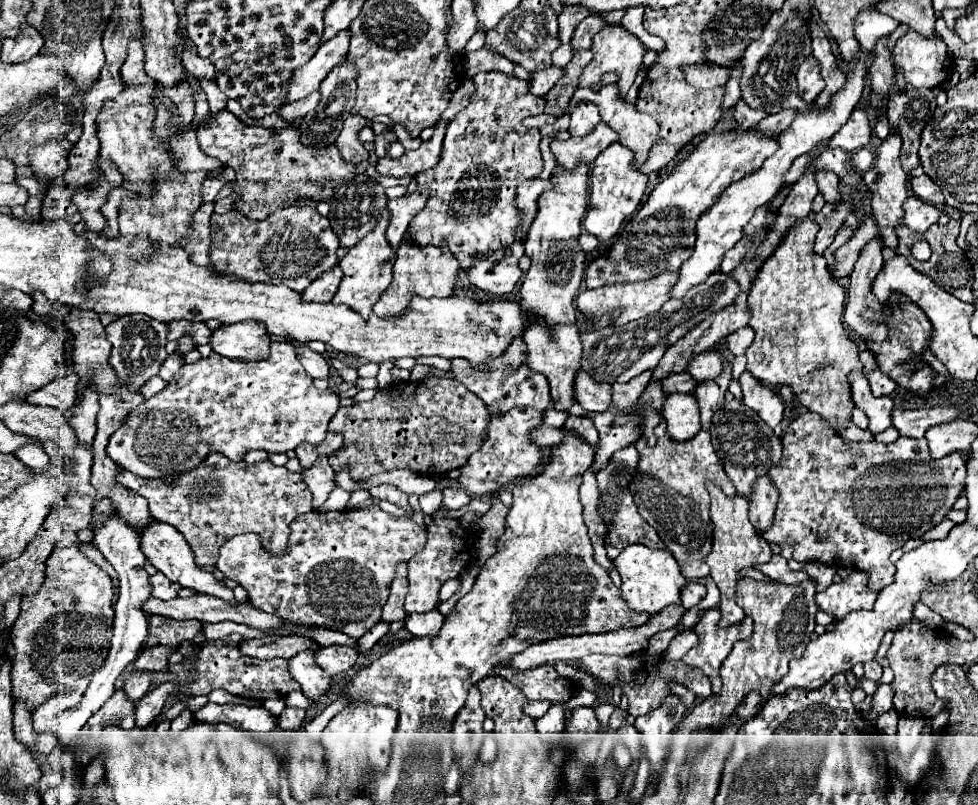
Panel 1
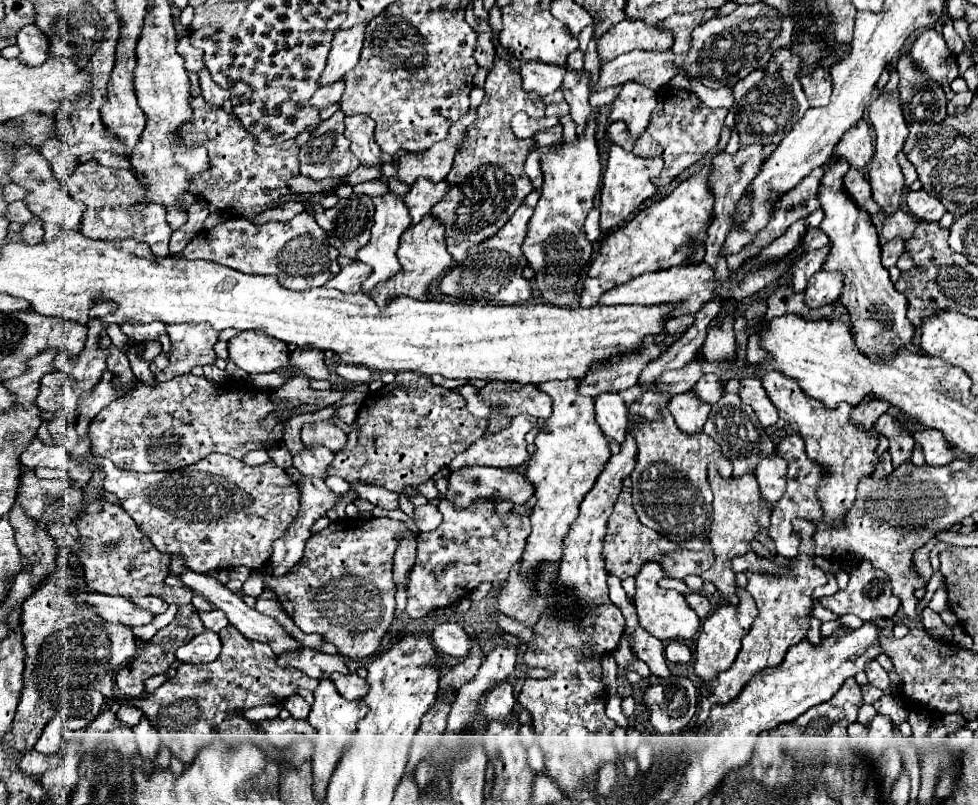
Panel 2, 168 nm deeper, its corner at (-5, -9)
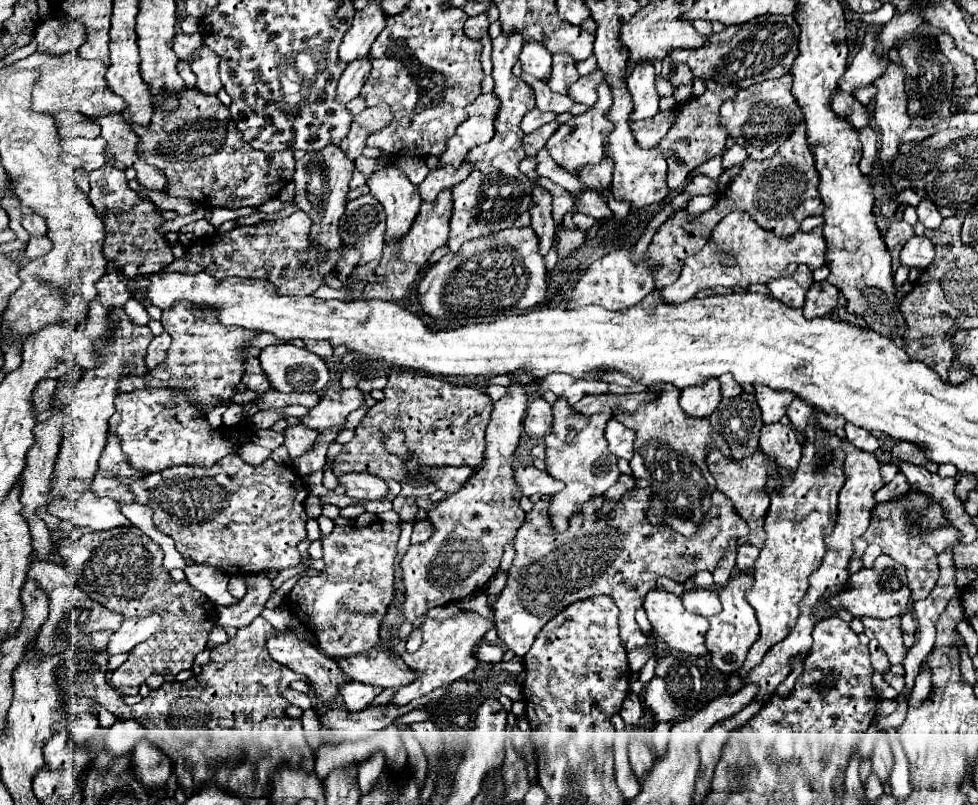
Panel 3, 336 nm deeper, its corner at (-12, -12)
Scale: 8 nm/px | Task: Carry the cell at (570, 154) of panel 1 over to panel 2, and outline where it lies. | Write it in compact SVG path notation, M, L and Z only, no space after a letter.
M612 122L612 124L608 126L608 132L606 132L606 136L604 136L604 146L608 146L610 142L622 146L626 152L632 150L634 138L628 134L624 122Z

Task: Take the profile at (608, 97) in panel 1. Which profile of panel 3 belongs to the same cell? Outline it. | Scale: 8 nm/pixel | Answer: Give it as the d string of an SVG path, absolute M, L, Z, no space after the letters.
M643 61L633 67L627 79L631 97L633 97L633 113L631 119L649 119L659 111L659 95L655 89L655 67L651 61Z

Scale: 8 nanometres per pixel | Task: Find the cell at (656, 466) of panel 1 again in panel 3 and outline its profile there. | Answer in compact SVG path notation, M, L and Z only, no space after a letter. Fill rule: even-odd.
M661 385L657 401L645 403L633 413L621 413L621 409L615 407L613 415L625 427L635 431L635 455L631 459L631 469L637 479L649 479L651 483L653 501L651 509L647 511L649 521L653 525L665 523L681 535L695 537L701 527L699 517L703 517L709 509L711 491L717 489L705 463L705 449L719 449L729 455L729 447L725 439L713 431L709 419L693 419L685 415L685 411L679 407L679 393L681 391L673 385ZM681 507L693 507L697 511L695 515L685 515L681 513Z

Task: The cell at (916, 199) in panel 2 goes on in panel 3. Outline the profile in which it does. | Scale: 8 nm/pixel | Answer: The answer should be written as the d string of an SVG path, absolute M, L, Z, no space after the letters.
M929 199L921 201L921 205L917 207L917 215L919 215L919 221L921 221L925 227L929 227L929 229L937 229L937 227L941 225L941 221L943 221L941 213L937 211L937 207L935 207Z

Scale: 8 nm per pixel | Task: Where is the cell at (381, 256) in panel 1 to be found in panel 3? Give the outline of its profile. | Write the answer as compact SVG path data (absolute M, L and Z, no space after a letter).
M387 165L375 171L367 181L371 195L385 207L387 213L387 239L401 237L413 225L421 197L417 195L417 185L413 185L407 175L395 165Z

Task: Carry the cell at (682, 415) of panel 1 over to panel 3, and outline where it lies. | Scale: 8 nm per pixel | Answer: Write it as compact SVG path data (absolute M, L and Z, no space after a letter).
M711 379L705 385L685 387L679 397L679 405L687 415L709 417L721 403L721 385L717 379Z

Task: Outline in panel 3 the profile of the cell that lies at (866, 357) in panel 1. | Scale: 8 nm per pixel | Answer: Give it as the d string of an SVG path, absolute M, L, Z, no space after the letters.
M853 423L845 425L845 437L847 437L849 443L853 443L861 451L875 453L875 449L879 447L879 441L867 429L861 429L861 427L853 425Z

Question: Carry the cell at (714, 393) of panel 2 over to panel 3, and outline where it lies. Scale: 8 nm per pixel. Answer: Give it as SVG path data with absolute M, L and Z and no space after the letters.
M721 375L719 381L721 381L723 397L735 397L735 395L741 393L741 385L739 385L731 375Z

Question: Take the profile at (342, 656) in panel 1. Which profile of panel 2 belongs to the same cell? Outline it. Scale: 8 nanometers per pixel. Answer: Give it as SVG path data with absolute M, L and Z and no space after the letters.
M334 672L334 676L330 676L330 680L336 684L336 690L346 698L346 700L358 700L360 696L364 696L368 692L368 684L364 678L358 678L356 674L350 676L342 676L340 672Z

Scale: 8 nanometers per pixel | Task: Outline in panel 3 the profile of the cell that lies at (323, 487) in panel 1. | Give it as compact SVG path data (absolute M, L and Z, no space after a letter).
M301 423L285 427L283 435L285 435L285 443L283 443L283 445L289 449L289 455L291 455L291 457L303 455L303 453L309 451L309 449L315 445L315 441L317 441L317 431L309 431L309 427L305 427L305 425L301 425Z

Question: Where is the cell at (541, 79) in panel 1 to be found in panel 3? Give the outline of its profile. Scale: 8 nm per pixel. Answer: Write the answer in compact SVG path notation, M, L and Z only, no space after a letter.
M525 43L519 61L521 61L523 73L535 75L541 81L551 73L551 53L545 51L541 43Z

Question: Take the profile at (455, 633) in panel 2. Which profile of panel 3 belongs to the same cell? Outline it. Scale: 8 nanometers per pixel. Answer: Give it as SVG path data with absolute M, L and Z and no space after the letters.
M483 643L479 649L477 649L477 657L479 661L483 663L501 663L503 661L503 655L505 651L497 645L489 645L489 643Z

